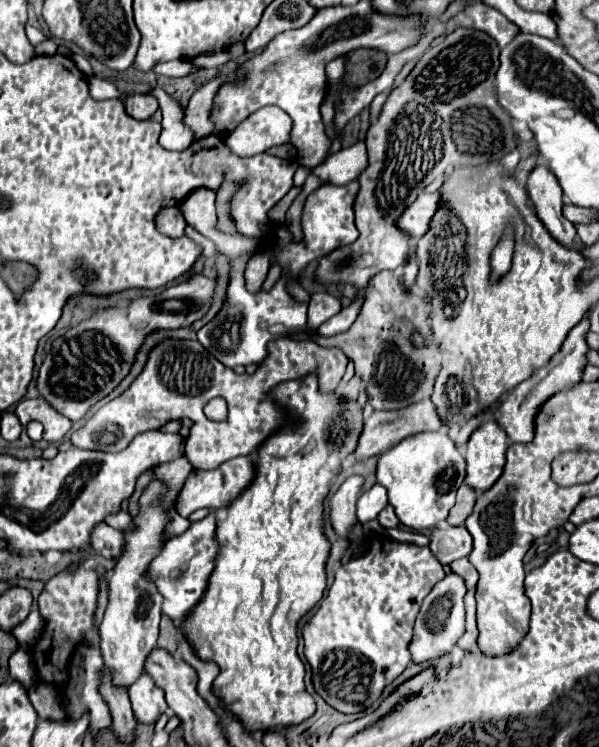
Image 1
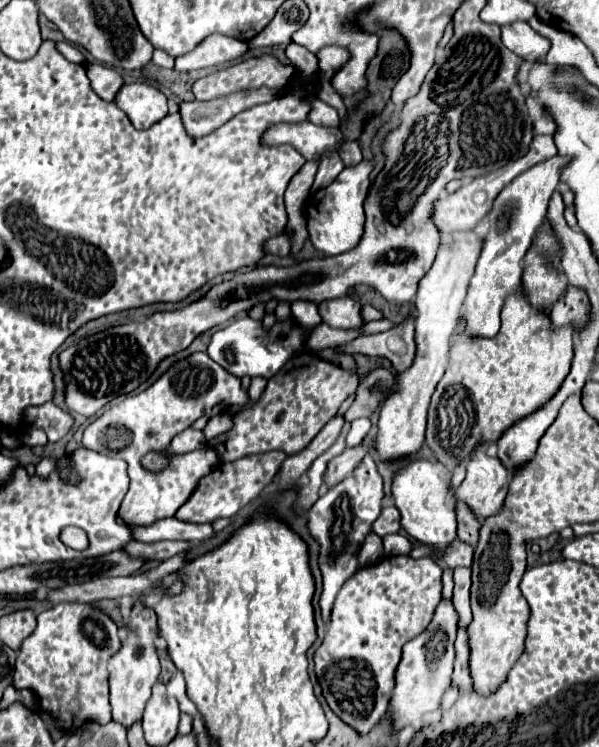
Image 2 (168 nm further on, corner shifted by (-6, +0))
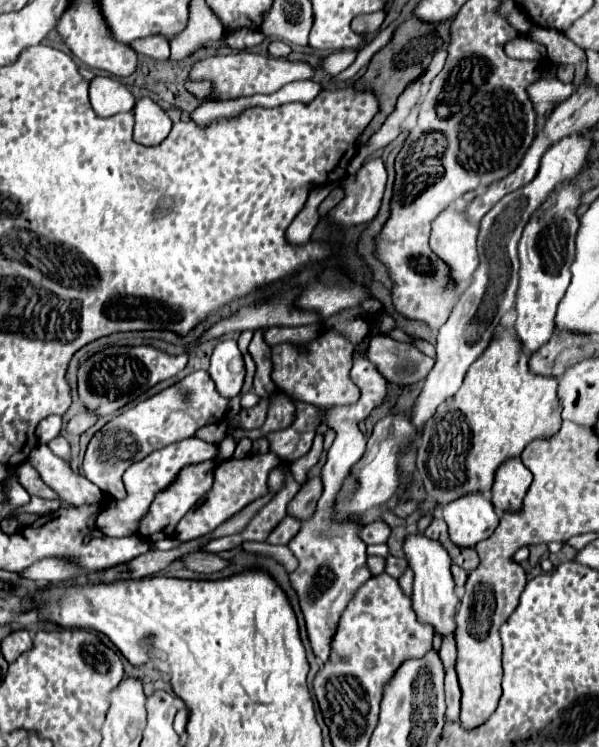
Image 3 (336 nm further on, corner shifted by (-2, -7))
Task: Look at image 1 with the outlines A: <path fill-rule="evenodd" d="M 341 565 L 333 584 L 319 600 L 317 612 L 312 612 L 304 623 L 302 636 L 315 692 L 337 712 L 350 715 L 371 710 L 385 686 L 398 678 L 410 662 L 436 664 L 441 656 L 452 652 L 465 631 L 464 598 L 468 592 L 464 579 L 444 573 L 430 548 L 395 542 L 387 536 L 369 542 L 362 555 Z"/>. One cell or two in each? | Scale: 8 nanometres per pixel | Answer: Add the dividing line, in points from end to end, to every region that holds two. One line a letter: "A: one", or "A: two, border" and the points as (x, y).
A: two, border (447, 574), (423, 598), (419, 612), (415, 617), (412, 635), (406, 646), (411, 661)

